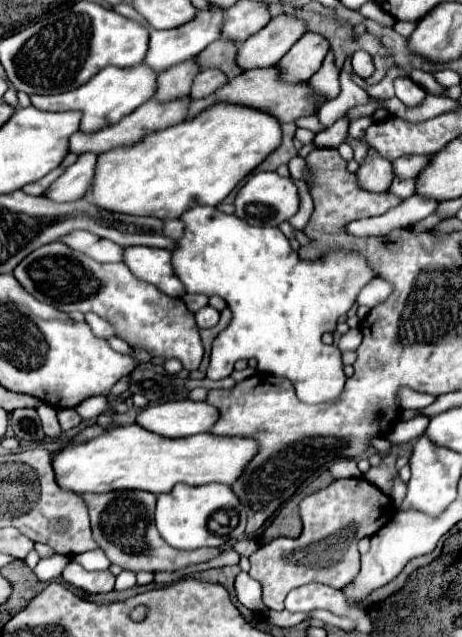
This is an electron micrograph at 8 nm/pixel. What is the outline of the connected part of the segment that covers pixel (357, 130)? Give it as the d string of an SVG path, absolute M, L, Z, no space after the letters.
M364 117L349 124L348 135L355 140L360 140L367 129L374 122L373 117Z

